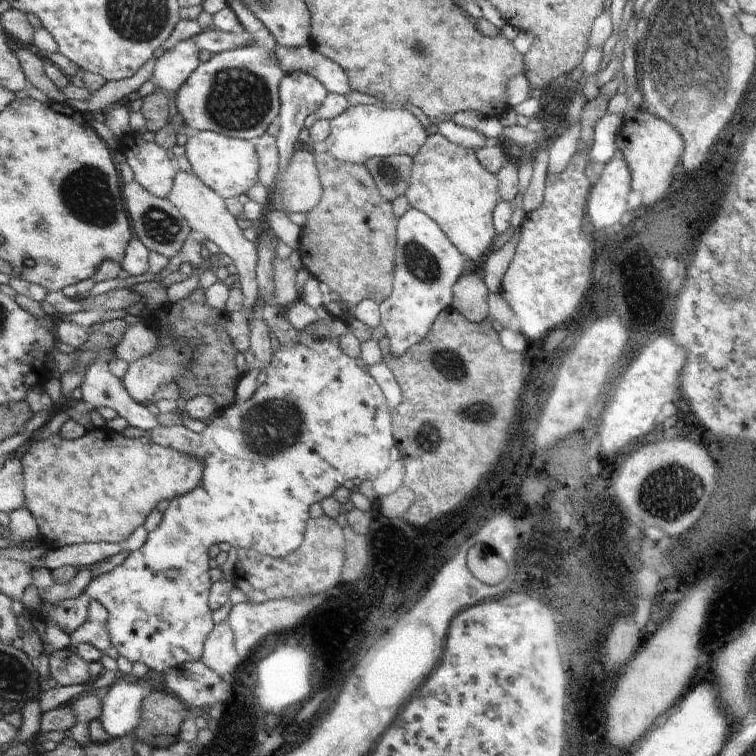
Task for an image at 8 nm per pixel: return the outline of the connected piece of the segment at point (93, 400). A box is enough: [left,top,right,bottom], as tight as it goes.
[80,348,161,430]

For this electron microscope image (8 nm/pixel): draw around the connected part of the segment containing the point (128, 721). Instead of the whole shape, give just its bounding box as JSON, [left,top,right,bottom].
[101,679,151,739]

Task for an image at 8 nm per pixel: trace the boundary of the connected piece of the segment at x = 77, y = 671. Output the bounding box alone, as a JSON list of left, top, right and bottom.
[48,649,92,686]

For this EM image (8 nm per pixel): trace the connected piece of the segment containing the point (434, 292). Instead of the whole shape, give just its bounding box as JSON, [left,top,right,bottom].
[380,207,467,356]

